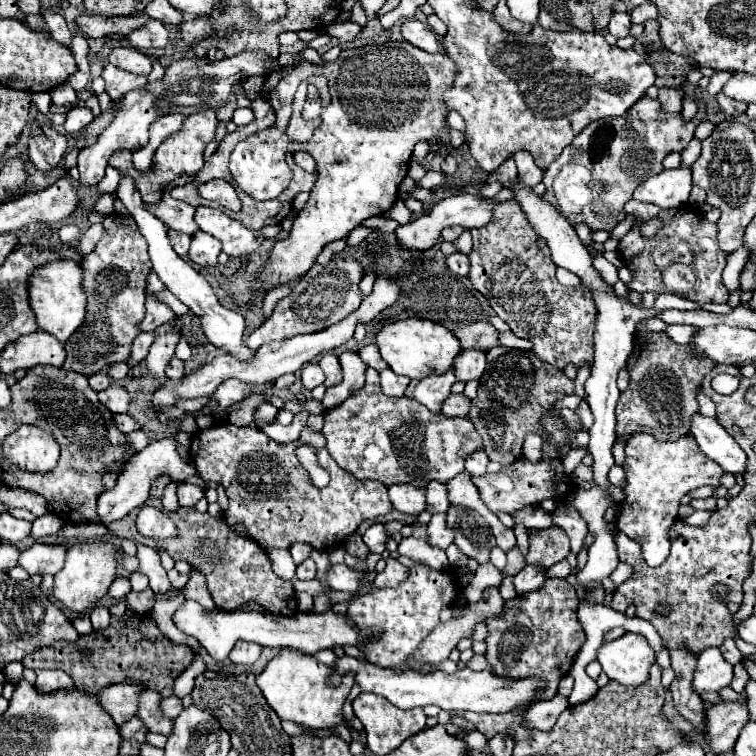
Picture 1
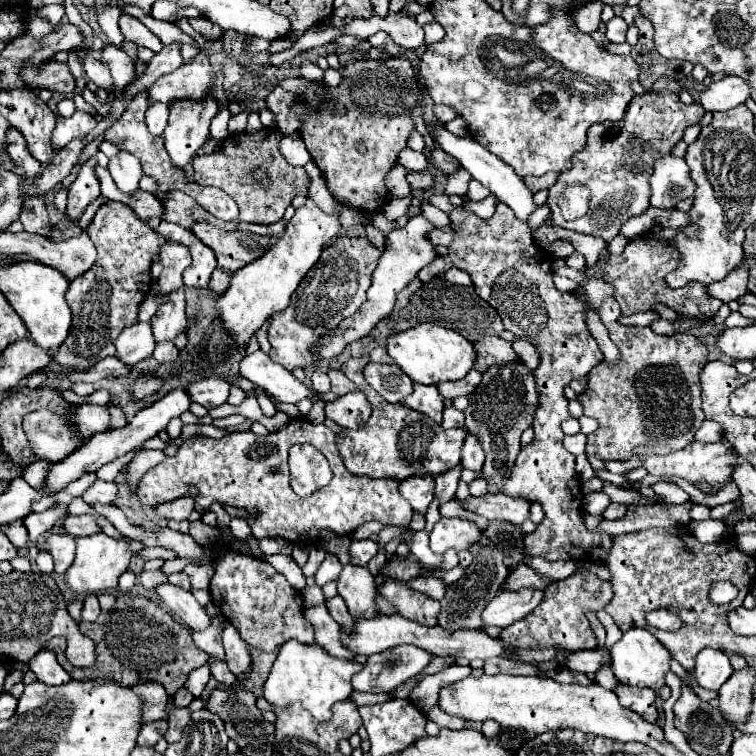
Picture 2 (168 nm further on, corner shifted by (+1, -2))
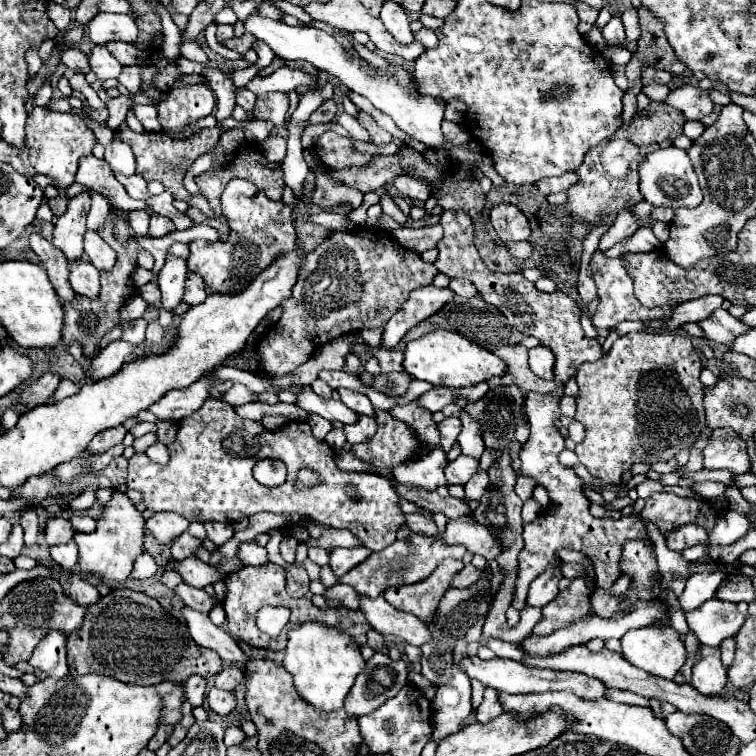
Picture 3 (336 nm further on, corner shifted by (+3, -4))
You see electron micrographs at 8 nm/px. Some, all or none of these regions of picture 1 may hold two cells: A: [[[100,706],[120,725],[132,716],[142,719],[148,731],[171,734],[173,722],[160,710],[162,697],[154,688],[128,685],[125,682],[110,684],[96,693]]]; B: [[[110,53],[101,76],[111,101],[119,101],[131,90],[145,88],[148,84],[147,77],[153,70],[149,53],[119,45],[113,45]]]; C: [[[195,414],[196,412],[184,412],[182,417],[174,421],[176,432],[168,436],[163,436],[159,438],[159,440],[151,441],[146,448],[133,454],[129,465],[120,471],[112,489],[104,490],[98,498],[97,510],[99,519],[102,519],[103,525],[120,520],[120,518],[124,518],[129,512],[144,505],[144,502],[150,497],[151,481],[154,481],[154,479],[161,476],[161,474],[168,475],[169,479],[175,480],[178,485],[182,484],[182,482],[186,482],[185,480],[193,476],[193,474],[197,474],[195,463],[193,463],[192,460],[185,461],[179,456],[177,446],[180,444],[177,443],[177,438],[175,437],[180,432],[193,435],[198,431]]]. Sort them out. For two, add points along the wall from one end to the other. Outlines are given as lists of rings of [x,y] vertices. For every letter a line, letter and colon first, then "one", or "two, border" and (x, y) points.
A: two, border (144, 688), (138, 693), (137, 705), (135, 707), (136, 715)
B: two, border (107, 62), (127, 72), (146, 77)
C: one

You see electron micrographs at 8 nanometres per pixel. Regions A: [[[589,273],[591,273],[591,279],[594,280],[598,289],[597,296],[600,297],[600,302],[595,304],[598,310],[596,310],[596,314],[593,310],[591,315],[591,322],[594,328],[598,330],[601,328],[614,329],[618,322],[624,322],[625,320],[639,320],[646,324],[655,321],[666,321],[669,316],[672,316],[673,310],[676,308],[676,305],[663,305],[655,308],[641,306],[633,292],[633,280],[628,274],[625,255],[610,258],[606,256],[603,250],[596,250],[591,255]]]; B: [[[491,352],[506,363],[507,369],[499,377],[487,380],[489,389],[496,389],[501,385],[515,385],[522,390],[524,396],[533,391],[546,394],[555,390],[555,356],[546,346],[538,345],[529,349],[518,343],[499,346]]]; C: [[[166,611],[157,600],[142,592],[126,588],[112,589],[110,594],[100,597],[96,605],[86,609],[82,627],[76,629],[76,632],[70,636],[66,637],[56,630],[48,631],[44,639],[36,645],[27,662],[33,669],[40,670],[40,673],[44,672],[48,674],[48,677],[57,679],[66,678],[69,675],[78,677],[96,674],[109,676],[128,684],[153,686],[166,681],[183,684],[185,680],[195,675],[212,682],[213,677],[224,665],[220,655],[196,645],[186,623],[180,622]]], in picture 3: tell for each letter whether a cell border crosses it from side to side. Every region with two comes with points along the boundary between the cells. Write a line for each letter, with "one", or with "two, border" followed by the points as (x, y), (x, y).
A: one
B: two, border (529, 349), (527, 352), (529, 368), (538, 376), (552, 381)
C: two, border (67, 637), (64, 648), (69, 674)

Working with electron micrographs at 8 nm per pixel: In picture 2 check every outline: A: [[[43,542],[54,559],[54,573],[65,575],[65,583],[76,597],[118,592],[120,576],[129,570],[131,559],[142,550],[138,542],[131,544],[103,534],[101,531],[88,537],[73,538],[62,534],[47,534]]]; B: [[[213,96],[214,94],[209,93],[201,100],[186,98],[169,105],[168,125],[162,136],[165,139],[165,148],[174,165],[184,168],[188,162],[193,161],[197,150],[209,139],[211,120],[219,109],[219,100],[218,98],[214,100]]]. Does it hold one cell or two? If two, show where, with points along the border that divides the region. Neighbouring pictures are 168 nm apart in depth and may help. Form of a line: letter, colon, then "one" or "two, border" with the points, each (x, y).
A: two, border (75, 539), (74, 559), (65, 574)
B: one

